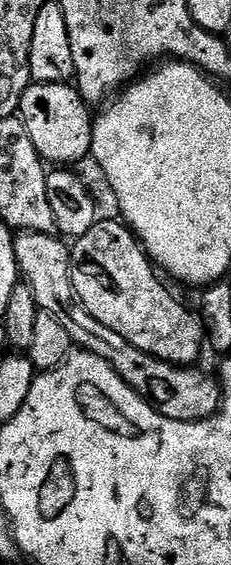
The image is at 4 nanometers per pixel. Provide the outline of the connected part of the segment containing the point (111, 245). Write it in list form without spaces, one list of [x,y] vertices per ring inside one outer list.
[[[97,219],[96,225],[71,245],[72,289],[76,291],[77,300],[95,320],[102,322],[102,326],[114,330],[114,334],[122,334],[122,338],[126,338],[130,346],[167,364],[195,365],[199,361],[196,359],[199,358],[200,351],[205,351],[206,348],[206,333],[201,317],[197,313],[195,316],[190,309],[183,308],[172,297],[171,290],[162,281],[156,280],[157,269],[140,241],[127,224],[116,220]]]

